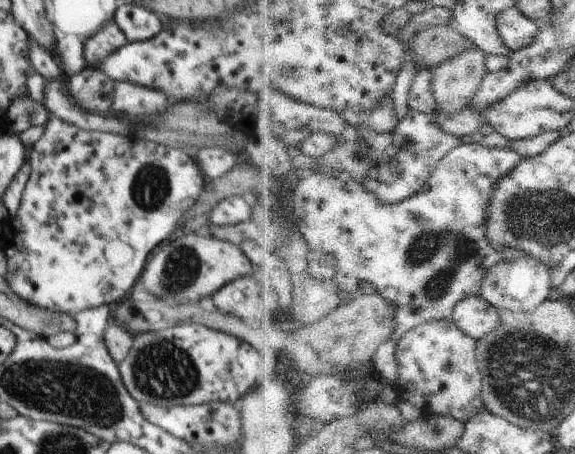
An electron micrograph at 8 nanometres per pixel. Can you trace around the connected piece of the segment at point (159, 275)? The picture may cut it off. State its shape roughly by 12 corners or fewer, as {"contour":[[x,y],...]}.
{"contour":[[181,230],[150,254],[148,294],[175,310],[254,275],[240,247]]}

